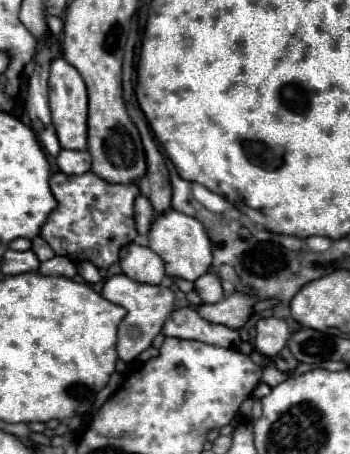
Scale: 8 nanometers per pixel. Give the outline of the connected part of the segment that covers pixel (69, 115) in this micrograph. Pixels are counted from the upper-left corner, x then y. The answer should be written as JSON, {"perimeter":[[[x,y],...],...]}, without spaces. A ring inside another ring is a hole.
{"perimeter":[[[63,57],[53,59],[49,75],[49,105],[53,125],[63,149],[87,149],[87,89],[83,77]]]}

